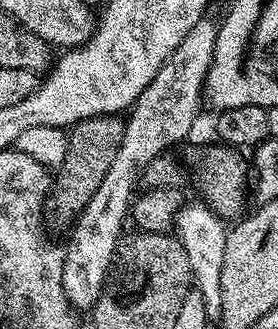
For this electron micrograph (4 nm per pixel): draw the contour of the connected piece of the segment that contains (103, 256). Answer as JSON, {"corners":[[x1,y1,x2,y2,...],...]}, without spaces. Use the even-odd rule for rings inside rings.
{"corners":[[203,18,188,30,188,38,176,46,174,53,160,66,160,74,148,82,148,90,136,98,125,117,124,138,118,147,104,182,96,186,96,194,88,198,88,206,77,213,72,224,70,242,65,243,63,283,66,296,79,313,89,313,98,295,107,283,110,263,115,263,116,253,123,239,122,223,127,223,130,205,136,195,134,183,139,183,146,161,169,153,173,144,178,144,194,128,198,120,198,111,204,108,204,89,206,75,212,66,212,54,216,50,218,24],[82,311,82,312,81,312]]}

